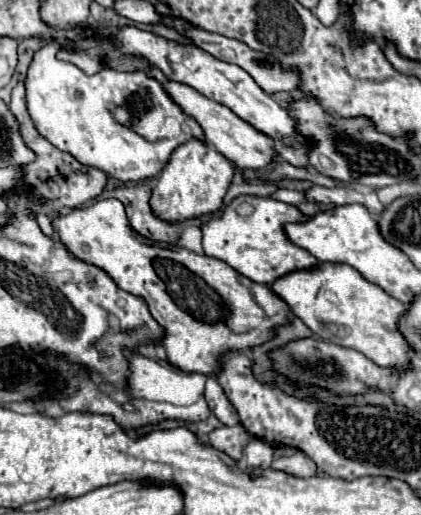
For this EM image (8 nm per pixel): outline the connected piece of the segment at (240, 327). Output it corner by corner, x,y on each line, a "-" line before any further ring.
105,199
83,209
69,209
57,213
51,223
59,233
61,241
67,245
67,249
71,249
75,257
99,265
123,291
143,297
147,301
153,319
165,329
165,335
159,343
165,347
169,363
183,371
213,375
219,371
221,353
261,345
263,341
273,337
273,329
277,325
287,323
291,317
291,311
287,309
285,301
271,293
269,285
253,283
251,279
231,269
227,263
207,255
197,255
179,245
143,243
143,237
129,225
123,203
117,199

